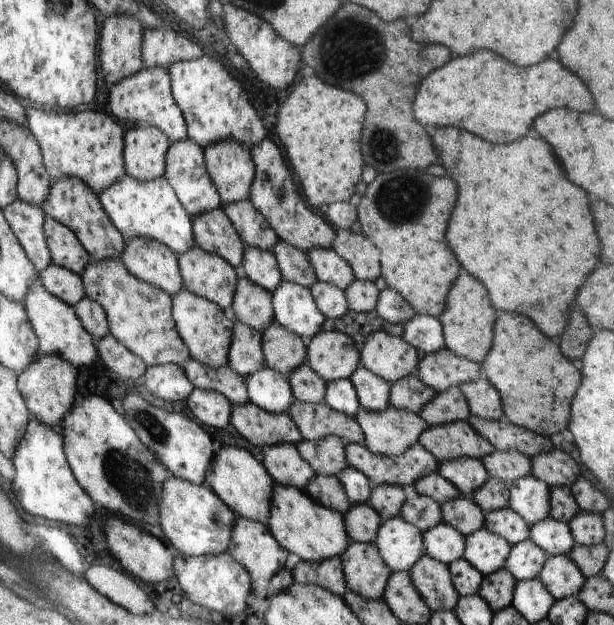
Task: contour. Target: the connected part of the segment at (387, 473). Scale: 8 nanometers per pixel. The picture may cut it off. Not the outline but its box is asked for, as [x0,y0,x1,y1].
[345,442,439,488]

